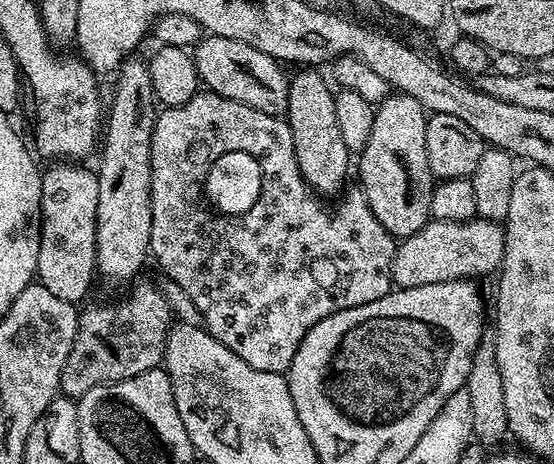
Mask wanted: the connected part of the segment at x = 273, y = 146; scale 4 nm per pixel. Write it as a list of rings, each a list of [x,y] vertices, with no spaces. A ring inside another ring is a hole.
[[[199,90],[191,98],[191,102],[187,102],[183,106],[178,108],[162,107],[157,113],[157,121],[153,123],[153,133],[151,134],[151,242],[149,243],[149,255],[154,261],[157,259],[158,266],[189,295],[194,310],[201,315],[200,323],[223,346],[227,346],[228,350],[234,351],[235,354],[243,358],[248,366],[261,371],[285,374],[288,373],[291,362],[295,358],[307,330],[311,330],[311,326],[323,322],[323,318],[327,318],[339,310],[351,310],[355,306],[375,302],[379,298],[383,298],[394,287],[391,262],[395,258],[398,241],[386,230],[383,222],[379,222],[379,218],[375,218],[364,191],[357,186],[351,188],[336,201],[338,204],[328,212],[320,204],[322,201],[319,199],[318,193],[306,184],[303,174],[299,170],[299,162],[295,158],[293,135],[288,123],[282,117],[263,114],[263,110],[243,106],[243,102],[223,98],[219,94],[208,90]],[[235,150],[243,150],[247,154],[251,154],[251,158],[255,158],[255,162],[259,162],[261,189],[259,190],[259,198],[255,202],[255,206],[251,206],[251,210],[247,210],[242,216],[223,216],[203,199],[203,189],[209,167],[215,162],[215,158]]]

